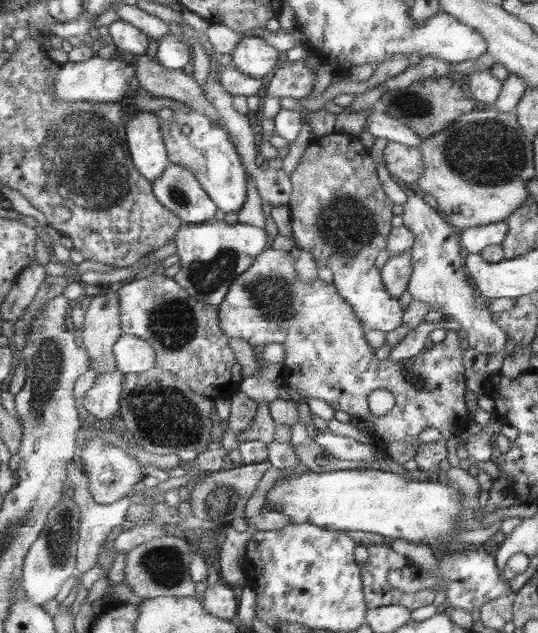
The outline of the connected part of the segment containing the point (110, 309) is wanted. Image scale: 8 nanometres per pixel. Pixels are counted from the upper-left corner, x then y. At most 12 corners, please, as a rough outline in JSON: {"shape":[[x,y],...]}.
{"shape":[[105,289],[80,335],[97,376],[118,370],[124,333],[118,291]]}

